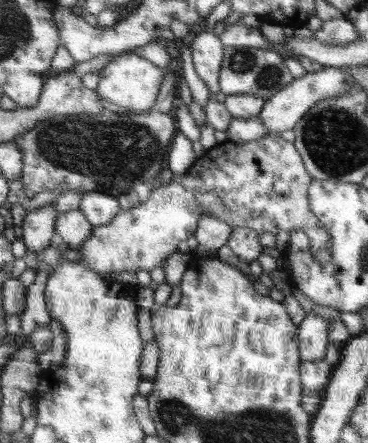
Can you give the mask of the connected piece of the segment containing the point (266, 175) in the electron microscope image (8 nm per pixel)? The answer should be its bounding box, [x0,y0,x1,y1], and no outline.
[77,132,332,277]

